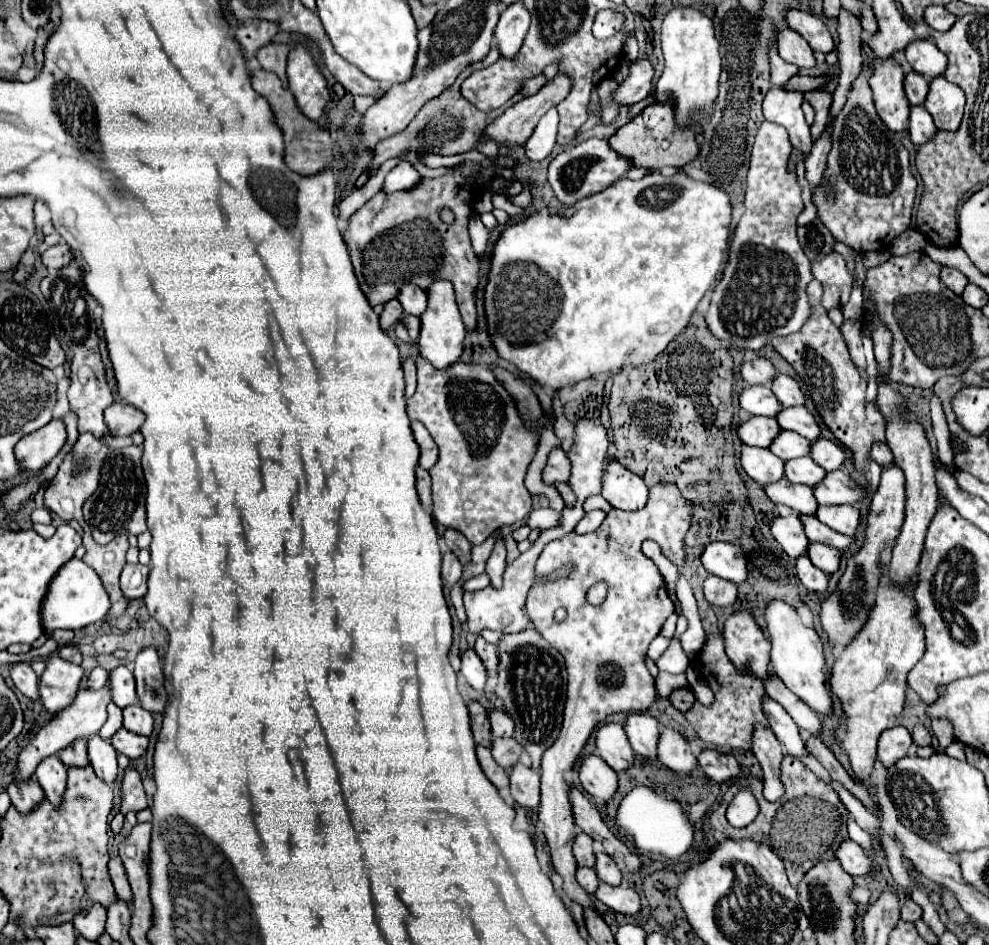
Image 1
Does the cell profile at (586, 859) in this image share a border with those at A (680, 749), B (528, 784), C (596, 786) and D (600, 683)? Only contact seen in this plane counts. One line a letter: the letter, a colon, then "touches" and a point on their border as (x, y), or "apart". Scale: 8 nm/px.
A: apart
B: apart
C: apart
D: touches (572, 851)

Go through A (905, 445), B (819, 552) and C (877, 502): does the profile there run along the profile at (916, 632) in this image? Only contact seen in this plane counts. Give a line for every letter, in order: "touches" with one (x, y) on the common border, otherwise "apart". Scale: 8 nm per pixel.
A: touches (896, 585)
B: apart
C: touches (867, 616)

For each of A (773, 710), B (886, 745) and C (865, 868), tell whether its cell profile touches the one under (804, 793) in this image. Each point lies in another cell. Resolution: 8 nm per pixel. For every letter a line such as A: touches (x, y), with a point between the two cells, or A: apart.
A: touches (792, 755)
B: apart
C: touches (837, 846)

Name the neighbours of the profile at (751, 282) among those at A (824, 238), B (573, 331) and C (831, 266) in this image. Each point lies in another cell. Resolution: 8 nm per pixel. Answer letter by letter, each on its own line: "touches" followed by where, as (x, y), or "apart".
A: touches (801, 246)
B: touches (726, 252)
C: touches (811, 270)

